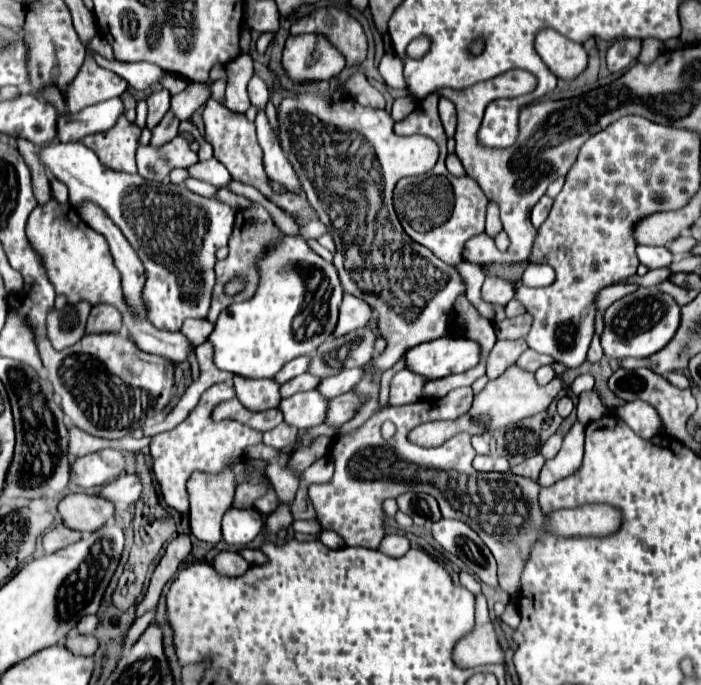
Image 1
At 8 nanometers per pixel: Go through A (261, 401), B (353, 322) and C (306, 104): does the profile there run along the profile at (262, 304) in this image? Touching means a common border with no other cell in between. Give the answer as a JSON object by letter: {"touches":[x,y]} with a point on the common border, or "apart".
{"A":{"touches":[252,377]},"B":{"touches":[338,313]},"C":{"touches":[339,275]}}

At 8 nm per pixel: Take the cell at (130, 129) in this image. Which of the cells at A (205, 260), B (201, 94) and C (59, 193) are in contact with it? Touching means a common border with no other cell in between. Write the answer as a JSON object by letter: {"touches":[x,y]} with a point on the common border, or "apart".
{"A":{"touches":[104,164]},"B":"apart","C":"apart"}

